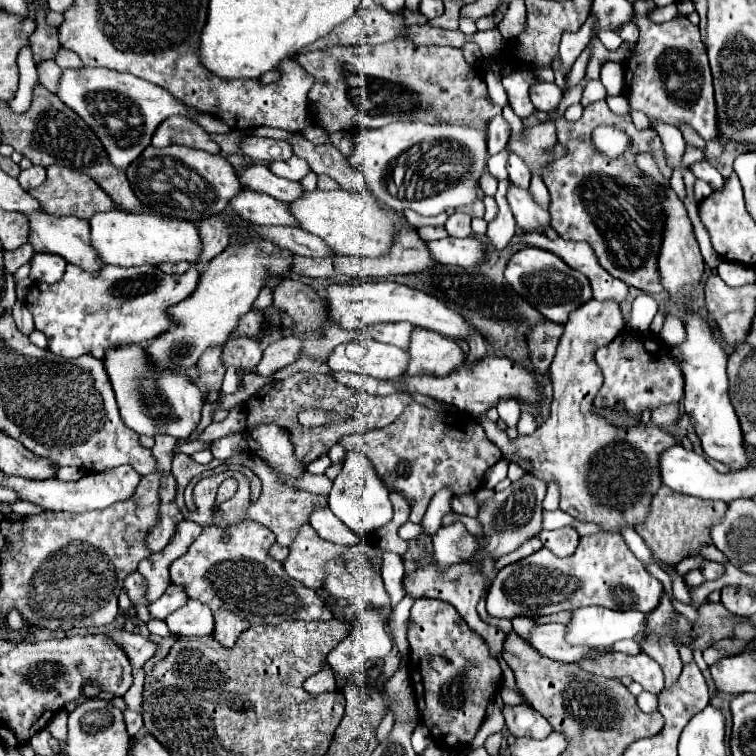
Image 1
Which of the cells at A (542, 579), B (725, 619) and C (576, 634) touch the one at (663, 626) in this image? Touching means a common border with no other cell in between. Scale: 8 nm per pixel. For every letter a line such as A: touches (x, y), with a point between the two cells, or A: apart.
A: touches (657, 605)
B: touches (672, 631)
C: touches (646, 623)

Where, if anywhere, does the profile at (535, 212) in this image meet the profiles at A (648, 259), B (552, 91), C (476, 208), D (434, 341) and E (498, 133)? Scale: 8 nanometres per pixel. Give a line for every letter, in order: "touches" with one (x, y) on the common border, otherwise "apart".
A: touches (549, 216)
B: apart
C: apart
D: apart
E: apart

